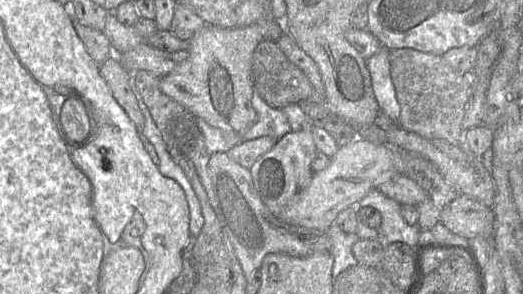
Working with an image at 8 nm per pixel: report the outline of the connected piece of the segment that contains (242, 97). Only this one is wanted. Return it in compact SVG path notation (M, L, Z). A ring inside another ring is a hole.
M275 19L234 28L207 24L186 43L188 57L160 78L160 90L209 125L243 134L256 120L251 105L253 52L260 42L276 41L283 32L283 24Z

